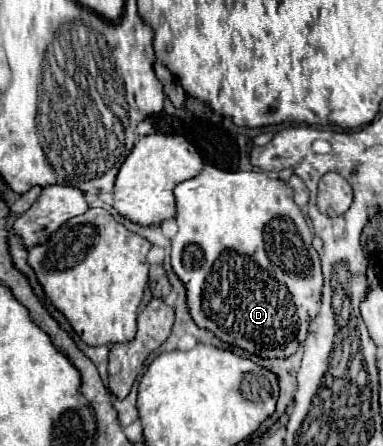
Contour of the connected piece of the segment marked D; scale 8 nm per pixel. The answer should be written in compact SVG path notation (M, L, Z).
M207 165L197 177L183 181L175 187L175 199L177 199L177 235L173 239L173 251L171 251L171 267L175 275L181 279L187 291L187 309L193 323L201 329L211 331L217 335L223 343L229 343L233 347L245 349L247 353L261 357L261 359L287 359L291 357L299 345L305 343L309 335L309 325L317 317L321 307L321 287L323 287L323 273L321 273L321 261L317 251L311 247L311 231L309 225L299 211L299 207L293 201L293 191L287 187L287 183L279 179L269 179L265 173L257 171L221 171L217 167Z

